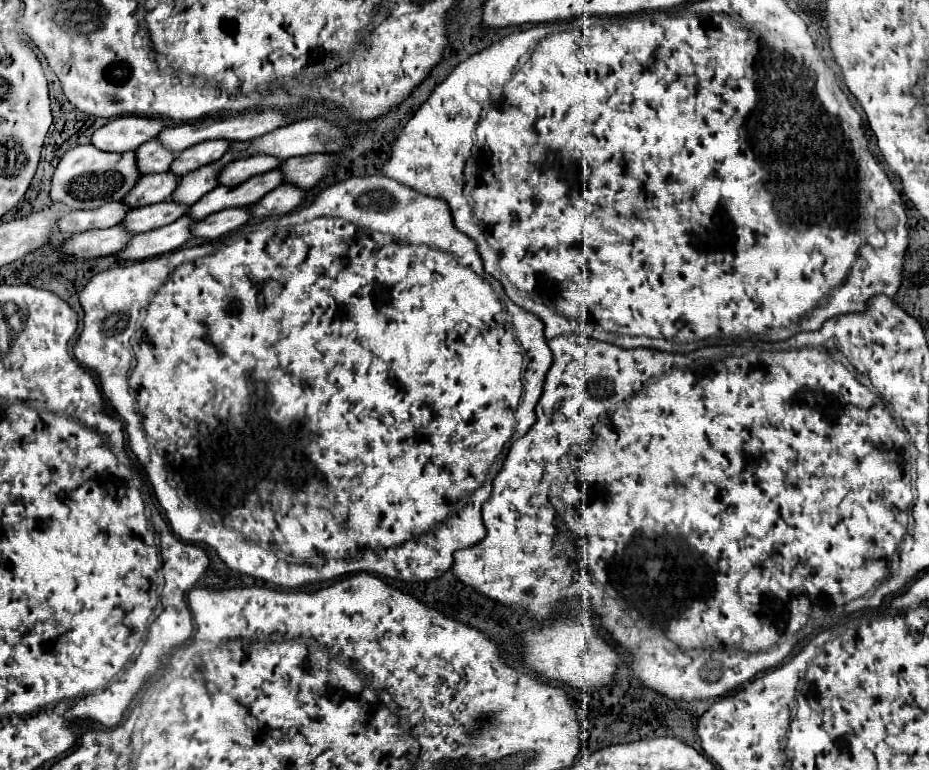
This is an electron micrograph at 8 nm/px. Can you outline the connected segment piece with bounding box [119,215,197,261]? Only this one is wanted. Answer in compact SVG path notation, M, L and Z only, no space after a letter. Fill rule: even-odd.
M183 215L171 225L165 225L147 233L139 233L135 235L135 239L129 241L127 249L119 253L119 257L127 261L139 261L139 259L171 253L193 239L193 233L191 233L193 223L197 221L191 219L189 215Z

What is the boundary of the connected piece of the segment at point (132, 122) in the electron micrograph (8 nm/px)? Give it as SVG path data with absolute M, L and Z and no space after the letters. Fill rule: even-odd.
M117 117L97 129L91 137L93 145L103 151L123 153L135 151L139 145L155 139L159 131L165 129L163 119L147 119L147 117Z

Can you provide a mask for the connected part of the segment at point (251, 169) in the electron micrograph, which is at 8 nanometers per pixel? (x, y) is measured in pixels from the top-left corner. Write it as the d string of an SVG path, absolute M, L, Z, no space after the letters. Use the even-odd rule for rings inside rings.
M251 155L251 157L241 157L235 159L235 163L229 163L221 175L219 183L227 187L237 187L239 183L247 181L249 177L255 177L259 173L267 173L273 169L279 169L283 159L275 159L273 155Z

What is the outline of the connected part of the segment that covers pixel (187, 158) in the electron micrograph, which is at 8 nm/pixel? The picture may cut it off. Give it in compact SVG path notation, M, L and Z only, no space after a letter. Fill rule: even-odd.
M215 139L215 141L203 141L195 147L189 147L177 155L177 159L173 161L169 171L177 173L177 175L185 175L185 173L195 171L203 165L209 165L209 163L221 159L223 153L229 151L231 143L233 141L227 141L227 139Z

